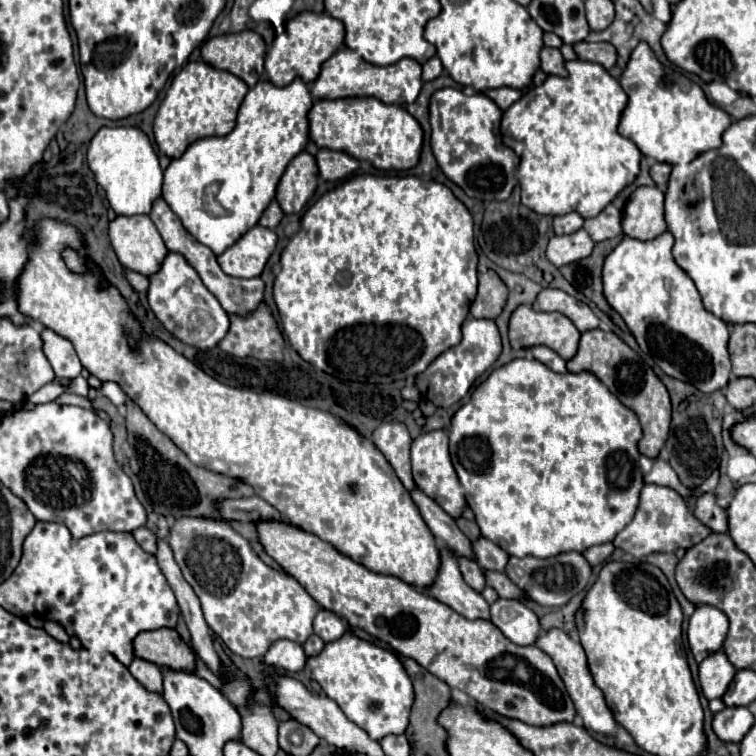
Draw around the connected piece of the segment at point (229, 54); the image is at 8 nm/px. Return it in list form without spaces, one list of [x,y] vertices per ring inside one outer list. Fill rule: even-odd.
[[[240,31],[234,35],[212,37],[202,45],[202,61],[216,69],[230,71],[232,75],[254,87],[264,73],[266,43],[256,31]]]

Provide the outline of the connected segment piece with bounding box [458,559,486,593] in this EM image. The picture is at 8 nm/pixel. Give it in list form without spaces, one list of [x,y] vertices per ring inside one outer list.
[[[458,559],[460,563],[460,571],[464,575],[464,581],[478,593],[482,593],[482,589],[486,587],[486,579],[478,567],[478,563],[470,563],[470,559]]]

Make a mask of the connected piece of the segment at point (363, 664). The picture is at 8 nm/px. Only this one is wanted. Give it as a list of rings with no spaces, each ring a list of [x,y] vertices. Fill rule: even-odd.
[[[344,633],[338,641],[326,643],[318,657],[308,657],[306,669],[310,677],[320,683],[324,693],[342,707],[344,715],[362,727],[370,739],[380,741],[390,733],[400,735],[406,731],[414,689],[404,665],[394,653],[358,639],[352,633]]]

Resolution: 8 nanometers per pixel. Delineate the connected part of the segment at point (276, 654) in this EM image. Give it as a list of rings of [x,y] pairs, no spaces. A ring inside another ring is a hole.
[[[280,639],[268,649],[268,653],[264,655],[264,661],[284,673],[296,673],[304,669],[306,655],[304,655],[302,645],[288,639]]]

